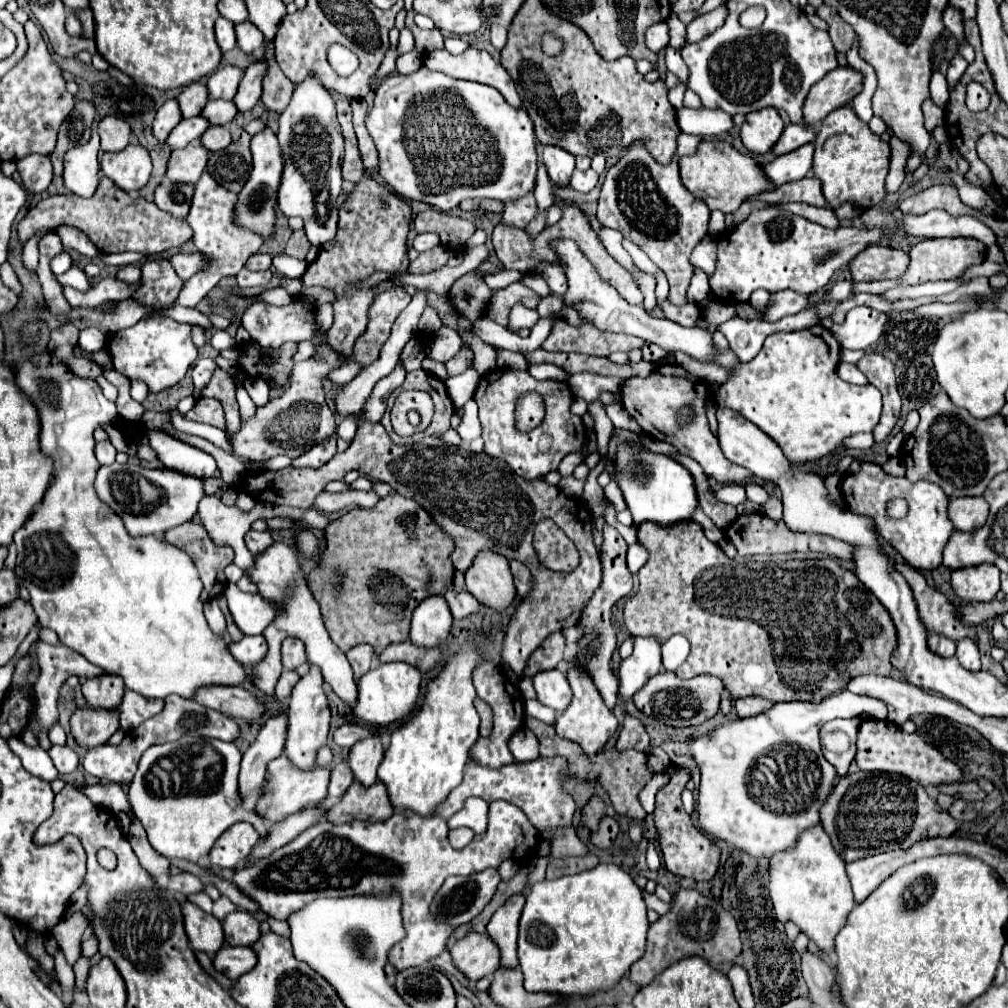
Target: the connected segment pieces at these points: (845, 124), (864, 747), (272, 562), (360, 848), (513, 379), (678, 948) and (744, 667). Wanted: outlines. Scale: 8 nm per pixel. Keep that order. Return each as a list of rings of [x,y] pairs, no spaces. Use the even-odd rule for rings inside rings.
[[[849,105],[835,109],[829,113],[821,131],[815,137],[815,155],[813,155],[813,171],[815,177],[821,179],[823,195],[831,209],[837,209],[845,203],[855,205],[859,209],[871,209],[883,205],[887,201],[885,177],[889,173],[889,143],[881,141],[871,133],[867,123],[857,119]]]
[[[865,719],[857,733],[857,755],[855,763],[861,771],[889,771],[901,773],[925,789],[937,789],[945,783],[963,779],[963,769],[949,761],[937,747],[927,743],[919,733],[905,733],[893,721],[887,719]]]
[[[275,541],[265,553],[259,553],[255,555],[255,561],[249,569],[245,569],[245,577],[259,589],[259,593],[269,599],[269,601],[277,601],[281,607],[283,607],[283,613],[263,631],[267,643],[269,643],[269,653],[265,657],[265,661],[257,663],[255,669],[253,669],[253,677],[255,677],[255,685],[265,691],[267,695],[271,695],[275,691],[275,683],[279,679],[279,673],[281,673],[281,641],[287,637],[287,635],[293,635],[293,637],[301,637],[301,641],[305,643],[307,647],[307,661],[311,665],[317,665],[325,677],[325,683],[347,703],[355,703],[357,701],[357,685],[355,685],[355,679],[353,679],[353,671],[351,671],[351,665],[345,657],[345,653],[339,651],[337,645],[333,645],[325,625],[323,625],[323,619],[321,619],[321,611],[319,611],[319,605],[317,601],[313,599],[307,583],[305,583],[305,577],[299,569],[299,563],[297,563],[297,551],[291,547],[291,545],[285,545],[281,541]]]
[[[493,801],[489,805],[489,827],[485,833],[475,835],[473,841],[457,851],[447,841],[447,823],[443,817],[419,817],[415,813],[395,813],[387,821],[381,823],[345,823],[345,825],[333,825],[329,821],[317,823],[309,829],[305,829],[299,837],[295,837],[291,843],[287,843],[281,849],[275,849],[269,857],[263,859],[247,859],[241,865],[237,865],[231,871],[231,881],[237,885],[241,893],[245,893],[249,899],[257,901],[263,913],[267,913],[273,919],[287,921],[295,911],[303,909],[307,903],[319,899],[319,897],[351,897],[351,895],[391,895],[397,893],[403,901],[401,913],[403,913],[403,925],[407,935],[393,945],[393,949],[387,955],[387,961],[397,969],[409,969],[419,967],[427,959],[437,957],[447,949],[447,941],[453,933],[453,927],[447,927],[443,923],[437,923],[435,917],[429,913],[429,905],[433,895],[441,889],[443,881],[451,875],[471,875],[477,871],[483,871],[487,867],[497,869],[505,859],[513,859],[519,865],[529,865],[537,857],[539,851],[539,831],[533,827],[533,823],[511,803],[505,801]]]
[[[493,369],[491,373],[481,377],[473,399],[479,405],[485,453],[489,457],[503,459],[519,477],[539,479],[549,471],[555,471],[565,455],[583,449],[583,437],[581,433],[577,433],[577,427],[583,427],[583,423],[581,417],[569,411],[573,395],[569,391],[569,385],[563,381],[537,381],[529,375],[529,371],[519,369]],[[529,391],[537,391],[541,395],[545,417],[537,429],[531,429],[531,433],[519,433],[515,425],[517,399]]]
[[[679,889],[673,895],[669,913],[661,915],[655,923],[649,925],[647,951],[635,965],[631,965],[629,979],[641,989],[681,957],[701,955],[713,967],[721,967],[723,963],[731,963],[739,953],[741,953],[741,941],[733,915],[725,911],[717,901],[703,897],[699,891]]]
[[[683,521],[683,523],[671,525],[671,527],[659,527],[655,523],[641,523],[637,529],[637,539],[649,551],[649,559],[637,573],[639,575],[639,591],[631,599],[627,599],[627,603],[625,603],[625,627],[629,629],[629,633],[633,637],[653,637],[661,645],[675,633],[685,635],[687,641],[691,643],[691,653],[689,653],[687,661],[675,671],[677,677],[681,677],[681,679],[693,679],[697,675],[719,677],[723,681],[725,689],[735,699],[739,699],[739,697],[763,697],[763,699],[769,699],[773,703],[777,703],[777,701],[819,703],[825,697],[843,691],[847,687],[847,683],[857,675],[875,673],[875,675],[889,677],[895,671],[889,657],[893,655],[893,649],[897,647],[897,633],[893,633],[893,621],[889,621],[889,611],[885,611],[883,605],[877,601],[877,597],[873,597],[873,593],[869,593],[869,589],[865,589],[865,585],[861,585],[857,575],[853,571],[841,567],[837,559],[831,559],[829,555],[821,555],[821,553],[807,553],[807,555],[793,555],[793,557],[783,555],[787,559],[779,559],[779,555],[777,557],[759,555],[759,557],[729,559],[717,543],[711,543],[705,537],[703,527],[695,521]]]

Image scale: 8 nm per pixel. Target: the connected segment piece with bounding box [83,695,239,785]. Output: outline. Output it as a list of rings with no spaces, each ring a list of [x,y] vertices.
[[[169,695],[165,699],[165,709],[157,717],[151,717],[143,725],[139,725],[137,729],[127,731],[119,745],[101,745],[97,749],[95,747],[89,749],[83,757],[83,767],[89,775],[95,775],[99,779],[107,779],[111,783],[125,785],[125,783],[131,783],[131,779],[137,771],[137,763],[139,763],[145,749],[149,749],[151,745],[177,741],[183,735],[235,741],[239,737],[239,725],[237,725],[235,719],[231,719],[231,717],[219,713],[219,711],[197,705],[197,701],[193,701],[193,699],[183,699],[183,697],[177,697],[177,695]]]

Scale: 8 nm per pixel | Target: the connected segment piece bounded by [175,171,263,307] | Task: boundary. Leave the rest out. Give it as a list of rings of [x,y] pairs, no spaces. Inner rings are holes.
[[[205,171],[199,179],[199,183],[195,185],[195,193],[193,193],[193,201],[191,201],[191,211],[187,215],[187,223],[193,229],[193,243],[195,247],[207,255],[211,259],[211,267],[207,271],[195,273],[187,285],[181,289],[181,295],[177,297],[175,305],[183,305],[183,307],[197,307],[197,303],[217,285],[217,281],[221,277],[227,275],[237,275],[243,269],[243,263],[261,249],[263,239],[259,233],[253,233],[251,229],[245,229],[241,225],[237,225],[235,221],[235,205],[237,205],[237,195],[229,193],[225,187],[217,185],[217,181],[213,181],[213,177]]]

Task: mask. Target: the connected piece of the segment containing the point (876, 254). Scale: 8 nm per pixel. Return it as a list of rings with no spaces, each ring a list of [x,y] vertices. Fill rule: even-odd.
[[[869,245],[851,261],[851,273],[855,281],[899,279],[907,267],[909,267],[907,251],[883,245]]]

